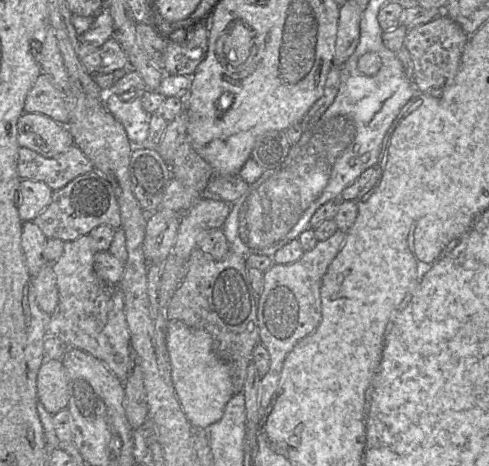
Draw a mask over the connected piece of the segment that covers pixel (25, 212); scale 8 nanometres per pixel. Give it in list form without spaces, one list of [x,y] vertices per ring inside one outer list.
[[[21,179],[15,193],[15,206],[21,221],[33,221],[50,204],[52,193],[43,182]]]

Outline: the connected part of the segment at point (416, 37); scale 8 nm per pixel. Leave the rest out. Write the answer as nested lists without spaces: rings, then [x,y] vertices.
[[[440,15],[428,23],[408,30],[403,46],[410,53],[413,63],[413,85],[418,92],[443,89],[451,83],[470,36],[446,15]]]

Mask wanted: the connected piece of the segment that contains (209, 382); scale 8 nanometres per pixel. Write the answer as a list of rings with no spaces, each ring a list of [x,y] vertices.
[[[170,320],[166,329],[166,347],[171,367],[171,380],[182,410],[191,426],[204,431],[223,415],[228,401],[234,395],[229,368],[217,357],[211,336],[200,329]]]

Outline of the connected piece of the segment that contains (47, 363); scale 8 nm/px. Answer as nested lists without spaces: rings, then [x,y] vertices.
[[[47,358],[41,364],[37,375],[37,396],[51,415],[67,409],[67,379],[60,360]]]

